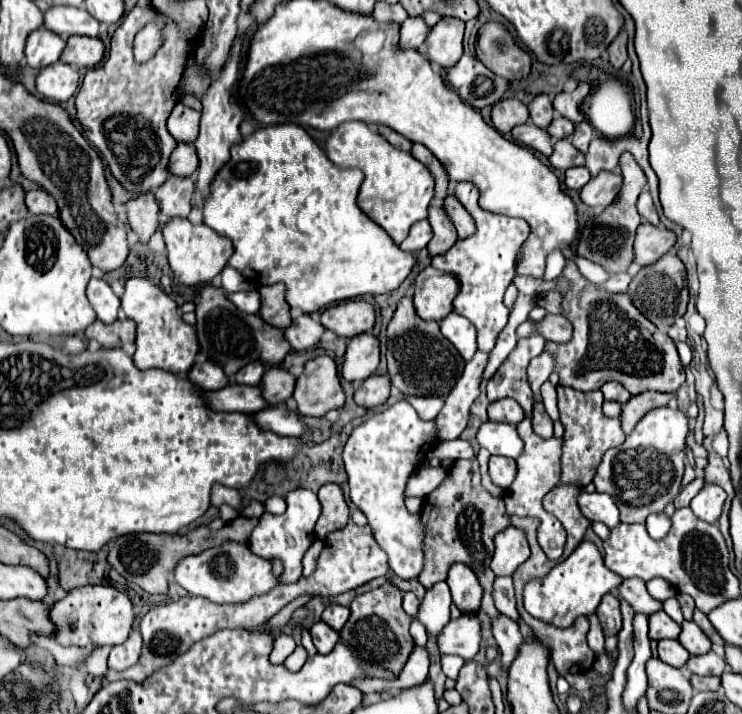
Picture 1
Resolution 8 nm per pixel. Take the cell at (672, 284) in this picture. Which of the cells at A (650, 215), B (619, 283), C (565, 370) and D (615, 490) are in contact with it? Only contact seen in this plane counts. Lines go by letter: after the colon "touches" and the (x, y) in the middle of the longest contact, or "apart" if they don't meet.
A: apart
B: touches (629, 284)
C: touches (643, 313)
D: apart

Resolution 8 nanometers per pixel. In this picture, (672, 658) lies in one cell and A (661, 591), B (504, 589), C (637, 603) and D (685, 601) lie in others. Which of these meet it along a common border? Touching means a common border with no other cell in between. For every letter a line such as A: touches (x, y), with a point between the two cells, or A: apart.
A: apart
B: apart
C: apart
D: apart

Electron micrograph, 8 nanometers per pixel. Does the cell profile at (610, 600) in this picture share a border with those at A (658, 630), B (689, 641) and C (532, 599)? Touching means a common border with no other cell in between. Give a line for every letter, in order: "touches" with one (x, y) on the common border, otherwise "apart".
A: apart
B: apart
C: touches (601, 599)

